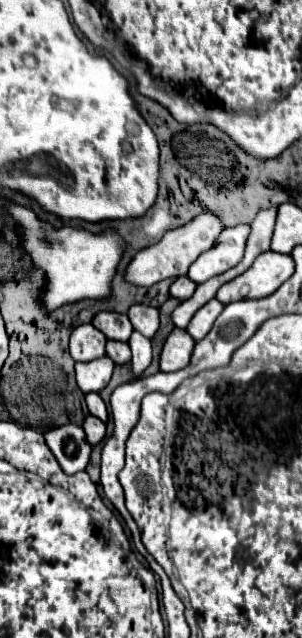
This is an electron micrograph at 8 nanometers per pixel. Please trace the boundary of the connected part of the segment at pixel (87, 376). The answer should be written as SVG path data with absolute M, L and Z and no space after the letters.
M102 357L102 359L96 359L96 361L90 361L90 363L76 363L76 381L78 381L78 387L84 391L84 393L90 393L90 391L102 391L108 381L112 379L112 373L114 373L114 361L110 357Z

